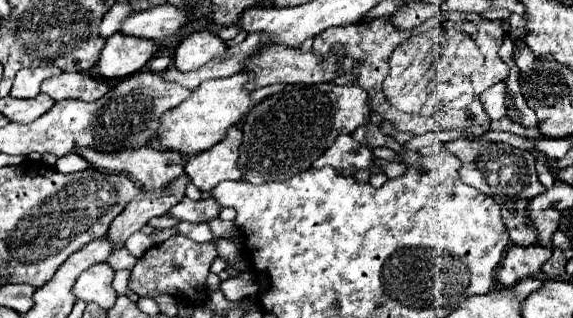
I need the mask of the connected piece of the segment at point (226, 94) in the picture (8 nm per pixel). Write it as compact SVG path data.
M235 73L225 79L203 81L197 89L191 91L191 95L181 105L161 115L161 125L157 129L159 145L169 151L193 155L219 143L227 135L227 129L231 125L237 125L255 105L249 97L249 91L245 91L243 87L247 79L251 77L245 77L245 73Z

